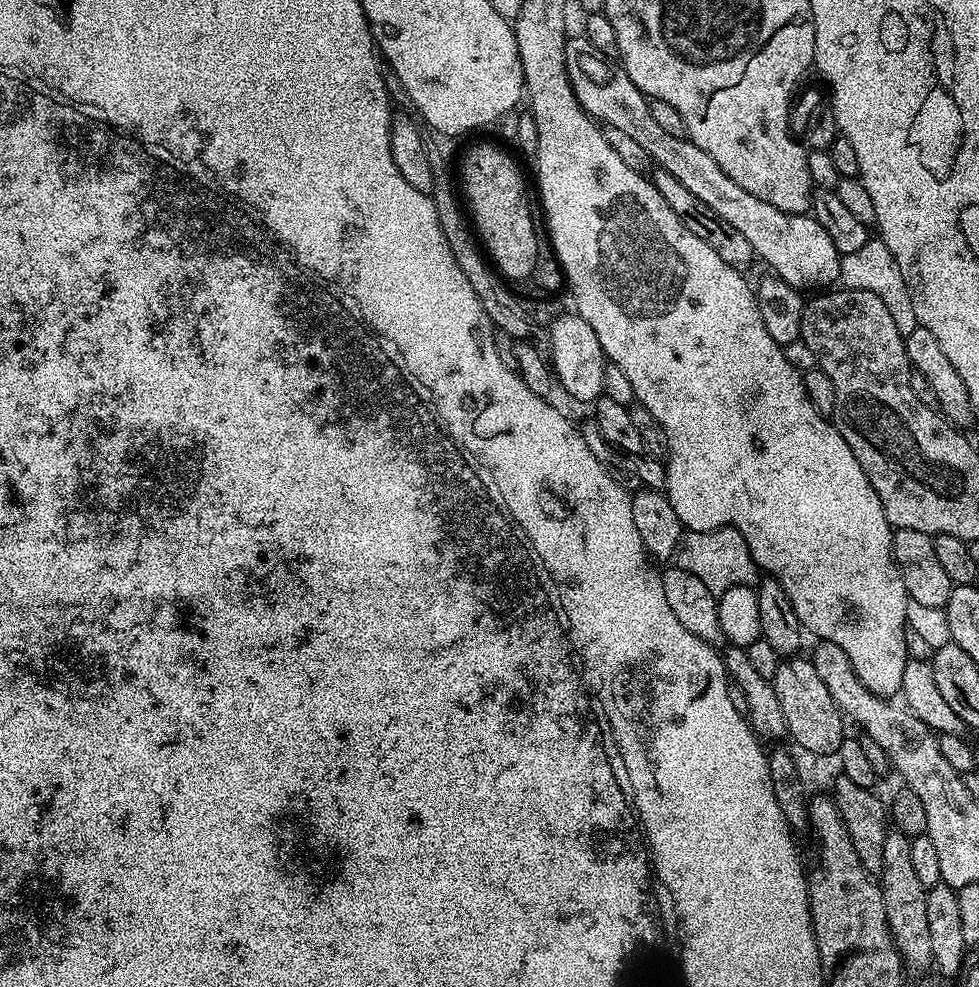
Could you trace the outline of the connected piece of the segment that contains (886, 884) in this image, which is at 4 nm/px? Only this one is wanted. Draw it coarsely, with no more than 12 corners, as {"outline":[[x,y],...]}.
{"outline":[[910,839],[882,842],[886,922],[909,965],[933,967]]}

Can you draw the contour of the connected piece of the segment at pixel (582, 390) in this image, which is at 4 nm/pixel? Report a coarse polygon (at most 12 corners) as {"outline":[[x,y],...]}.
{"outline":[[557,315],[546,332],[557,385],[580,404],[604,390],[590,322]]}

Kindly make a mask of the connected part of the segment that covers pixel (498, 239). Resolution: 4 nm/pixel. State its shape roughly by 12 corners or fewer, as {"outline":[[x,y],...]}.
{"outline":[[496,144],[458,164],[475,235],[501,277],[527,281],[538,224]]}

